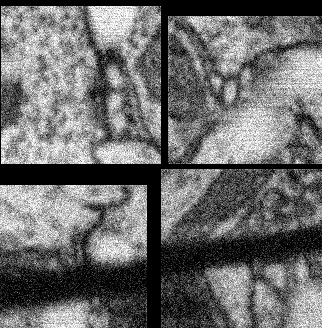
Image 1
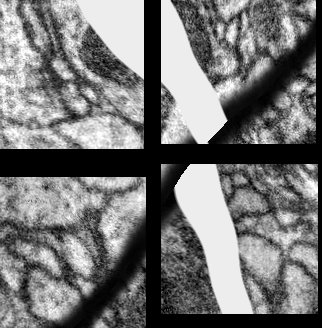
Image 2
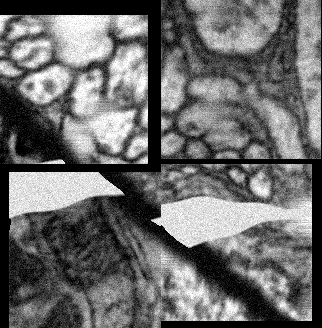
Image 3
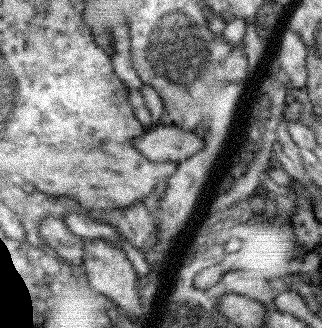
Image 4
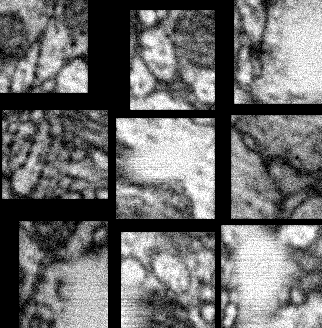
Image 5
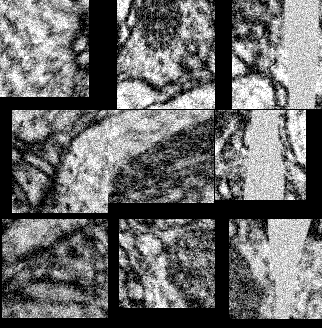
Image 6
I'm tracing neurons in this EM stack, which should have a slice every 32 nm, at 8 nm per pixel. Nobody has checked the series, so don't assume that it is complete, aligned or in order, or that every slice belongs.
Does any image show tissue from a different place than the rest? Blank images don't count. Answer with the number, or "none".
3

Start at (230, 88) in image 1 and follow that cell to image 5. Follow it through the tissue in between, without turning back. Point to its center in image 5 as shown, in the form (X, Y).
(148, 15)

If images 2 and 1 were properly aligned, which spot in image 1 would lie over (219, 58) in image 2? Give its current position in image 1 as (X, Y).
(218, 108)

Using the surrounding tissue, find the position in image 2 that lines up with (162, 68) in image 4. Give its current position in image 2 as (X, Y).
(98, 67)

